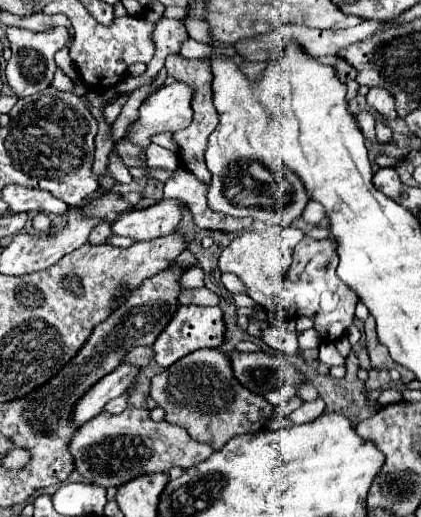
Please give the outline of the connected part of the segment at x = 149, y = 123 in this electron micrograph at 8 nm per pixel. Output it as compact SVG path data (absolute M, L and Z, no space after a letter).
M182 82L164 86L162 90L152 94L152 98L142 102L140 120L132 126L128 140L146 148L150 142L144 140L148 140L152 134L176 132L190 126L192 114L192 88Z

